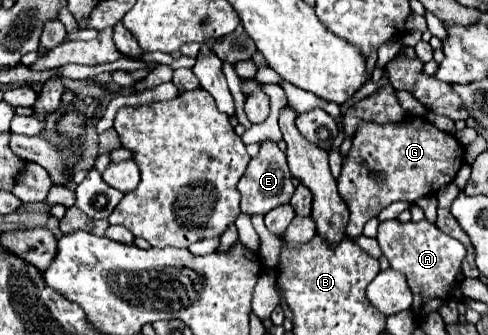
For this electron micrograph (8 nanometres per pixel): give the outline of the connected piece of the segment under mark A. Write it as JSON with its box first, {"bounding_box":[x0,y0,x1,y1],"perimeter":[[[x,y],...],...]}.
{"bounding_box":[377,218,467,316],"perimeter":[[[393,218],[379,222],[377,242],[391,268],[407,276],[409,288],[413,292],[411,312],[415,316],[427,316],[431,312],[437,312],[449,300],[451,288],[457,284],[457,278],[461,274],[461,262],[467,252],[459,240],[441,232],[435,222],[399,222],[397,218]]]}

